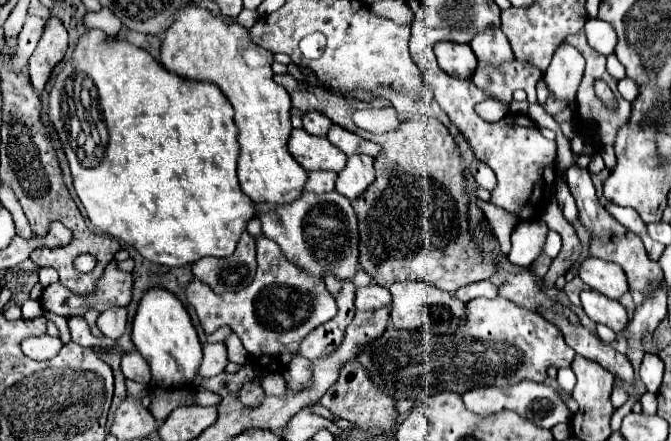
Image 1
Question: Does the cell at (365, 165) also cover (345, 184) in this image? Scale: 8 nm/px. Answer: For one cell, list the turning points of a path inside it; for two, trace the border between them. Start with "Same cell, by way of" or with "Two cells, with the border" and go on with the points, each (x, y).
Same cell, by way of (358, 169), (350, 175)

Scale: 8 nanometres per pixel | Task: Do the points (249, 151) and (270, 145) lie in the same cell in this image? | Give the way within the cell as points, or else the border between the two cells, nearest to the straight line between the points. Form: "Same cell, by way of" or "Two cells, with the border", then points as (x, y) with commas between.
Same cell, by way of (258, 146)

